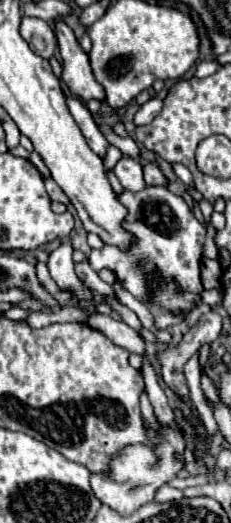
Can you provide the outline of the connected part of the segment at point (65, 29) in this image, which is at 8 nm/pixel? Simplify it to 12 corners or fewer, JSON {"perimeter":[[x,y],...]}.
{"perimeter":[[60,18],[56,32],[64,58],[62,80],[86,102],[104,100],[88,56]]}

